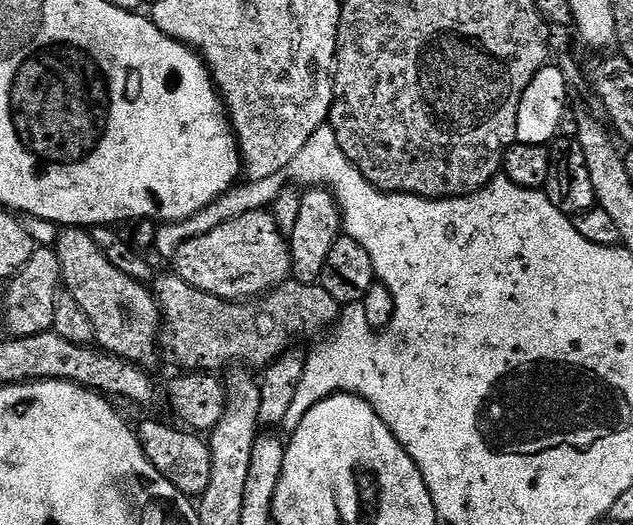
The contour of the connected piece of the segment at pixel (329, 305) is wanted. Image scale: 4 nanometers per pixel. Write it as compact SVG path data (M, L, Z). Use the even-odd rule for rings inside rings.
M158 275L152 282L152 296L164 322L161 344L164 349L166 345L175 363L183 365L181 368L186 371L222 371L218 369L235 363L265 370L301 337L310 337L321 329L329 330L340 312L338 301L324 291L321 283L309 285L293 279L277 285L271 293L241 302L208 295L175 275Z

